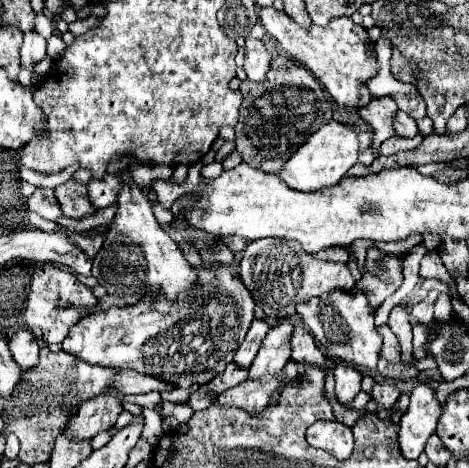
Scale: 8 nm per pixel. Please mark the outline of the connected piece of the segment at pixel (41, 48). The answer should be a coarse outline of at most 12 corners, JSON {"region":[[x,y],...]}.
{"region":[[35,31],[25,33],[21,45],[21,67],[45,57],[47,41]]}

